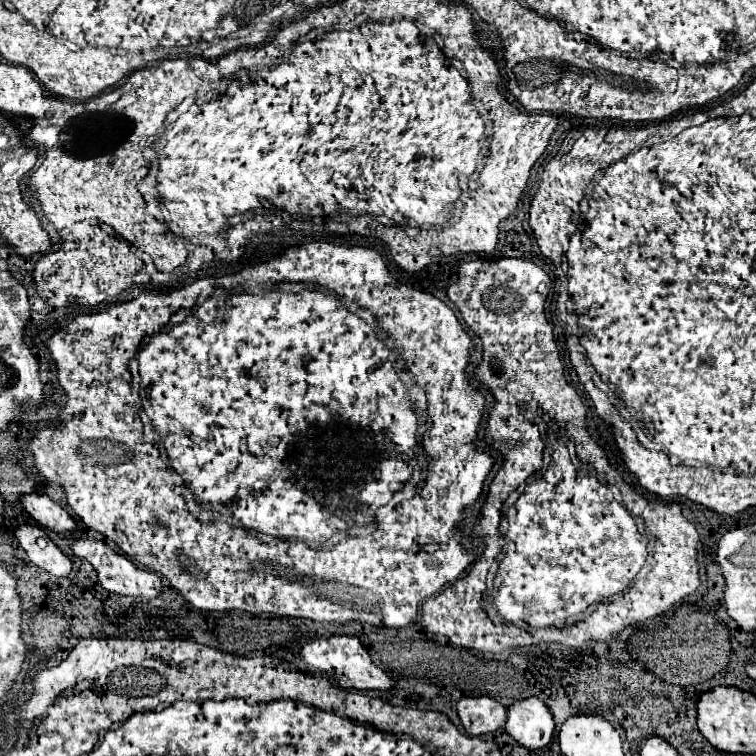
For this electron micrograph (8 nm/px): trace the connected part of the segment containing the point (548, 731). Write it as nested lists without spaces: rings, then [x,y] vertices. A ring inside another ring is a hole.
[[[526,697],[516,701],[508,709],[506,725],[510,737],[528,749],[546,747],[552,741],[554,721],[546,703],[538,697]]]

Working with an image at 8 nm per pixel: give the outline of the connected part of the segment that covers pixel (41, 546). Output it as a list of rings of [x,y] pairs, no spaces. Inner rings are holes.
[[[22,523],[12,533],[20,547],[28,553],[30,561],[36,563],[40,569],[56,577],[68,577],[72,573],[72,561],[54,545],[54,541],[40,525]]]

